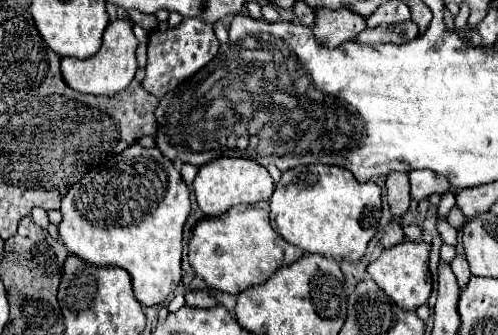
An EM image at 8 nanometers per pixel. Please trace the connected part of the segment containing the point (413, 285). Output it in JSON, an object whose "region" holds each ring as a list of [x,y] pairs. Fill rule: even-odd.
{"region":[[[401,241],[399,245],[385,249],[375,261],[369,263],[367,271],[373,277],[373,281],[405,311],[415,311],[419,305],[427,303],[431,289],[433,289],[433,277],[429,271],[429,251],[431,247],[423,241]]]}

